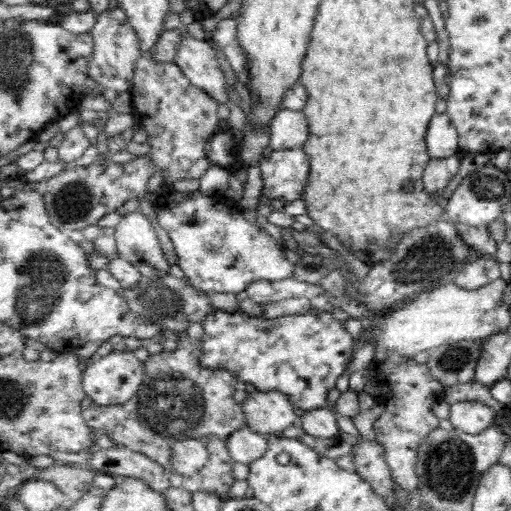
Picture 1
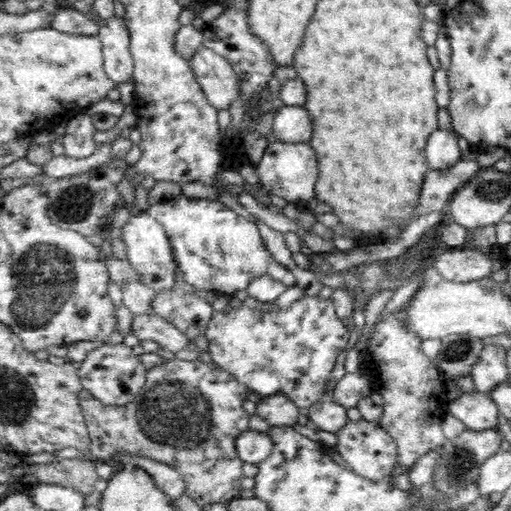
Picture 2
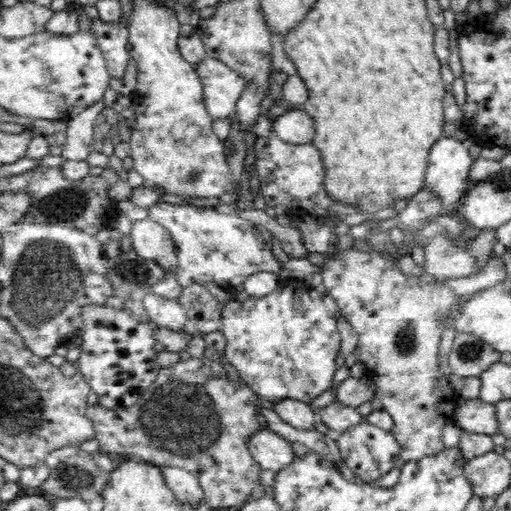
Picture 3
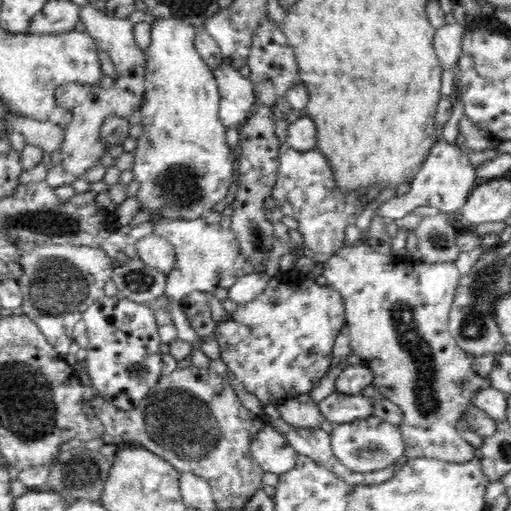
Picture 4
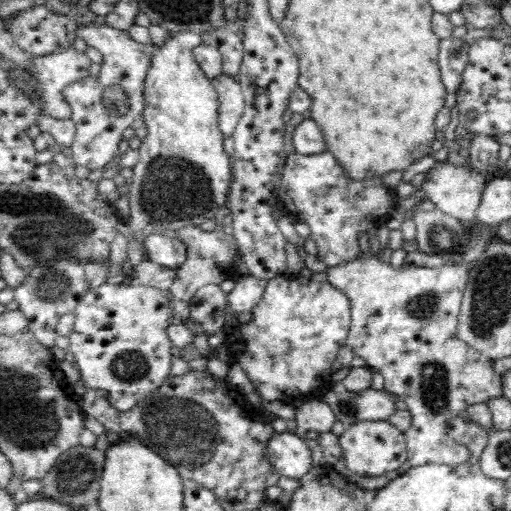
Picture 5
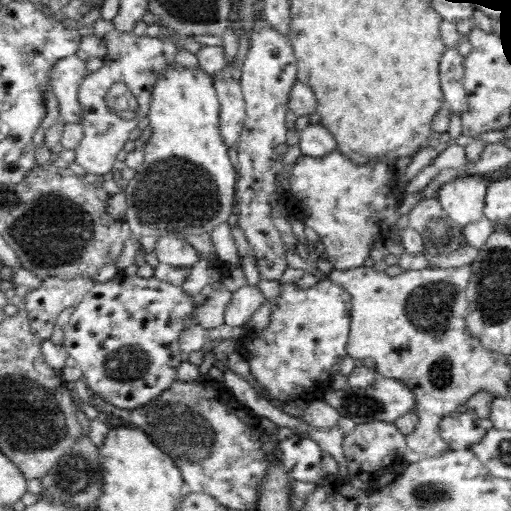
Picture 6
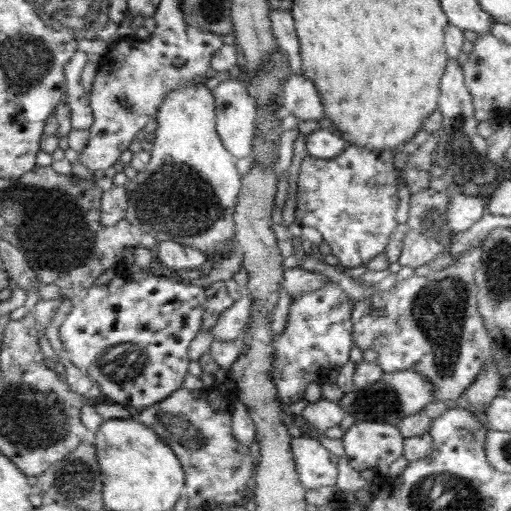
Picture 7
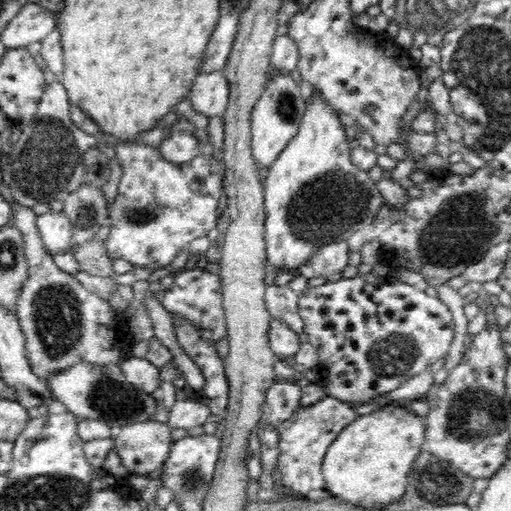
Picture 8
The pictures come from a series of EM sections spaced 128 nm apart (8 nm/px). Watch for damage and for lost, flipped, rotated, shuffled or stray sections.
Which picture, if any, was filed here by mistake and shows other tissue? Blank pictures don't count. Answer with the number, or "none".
none

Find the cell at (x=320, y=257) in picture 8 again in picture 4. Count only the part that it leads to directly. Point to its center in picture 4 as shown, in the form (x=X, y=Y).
(x=155, y=251)

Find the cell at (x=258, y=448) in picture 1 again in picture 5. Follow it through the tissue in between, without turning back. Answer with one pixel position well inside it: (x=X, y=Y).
(x=293, y=458)

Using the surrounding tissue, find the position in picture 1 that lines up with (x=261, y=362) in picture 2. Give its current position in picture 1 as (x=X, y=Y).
(x=260, y=359)

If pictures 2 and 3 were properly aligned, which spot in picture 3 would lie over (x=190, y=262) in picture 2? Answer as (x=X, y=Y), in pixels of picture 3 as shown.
(x=192, y=257)

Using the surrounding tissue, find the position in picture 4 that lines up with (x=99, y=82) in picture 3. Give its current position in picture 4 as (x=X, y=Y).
(x=100, y=79)

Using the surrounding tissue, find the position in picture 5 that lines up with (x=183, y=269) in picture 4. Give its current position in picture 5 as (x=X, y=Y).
(x=186, y=267)

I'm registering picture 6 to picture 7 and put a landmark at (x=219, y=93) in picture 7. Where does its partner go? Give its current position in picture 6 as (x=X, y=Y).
(x=219, y=93)

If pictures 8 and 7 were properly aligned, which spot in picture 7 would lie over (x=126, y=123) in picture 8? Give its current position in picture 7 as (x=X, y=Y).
(x=385, y=120)

